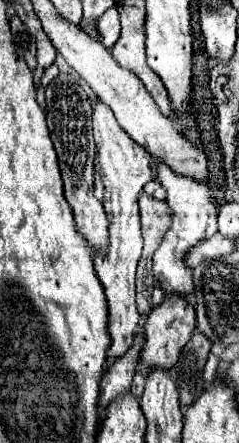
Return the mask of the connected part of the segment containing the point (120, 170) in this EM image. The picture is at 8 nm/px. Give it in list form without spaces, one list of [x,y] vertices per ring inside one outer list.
[[[102,101],[94,103],[94,115],[92,115],[92,129],[94,129],[94,141],[96,141],[96,171],[104,181],[104,209],[108,215],[108,229],[110,229],[110,243],[106,249],[100,249],[94,255],[94,269],[104,285],[106,301],[108,301],[108,313],[110,313],[110,335],[112,345],[108,349],[108,363],[114,361],[114,357],[120,357],[126,353],[130,341],[134,339],[134,333],[138,331],[140,315],[136,311],[134,303],[134,277],[136,277],[136,265],[142,255],[142,227],[140,227],[140,213],[138,213],[138,195],[142,193],[144,185],[156,179],[156,161],[154,157],[140,147],[116,121],[110,107],[106,107]]]

